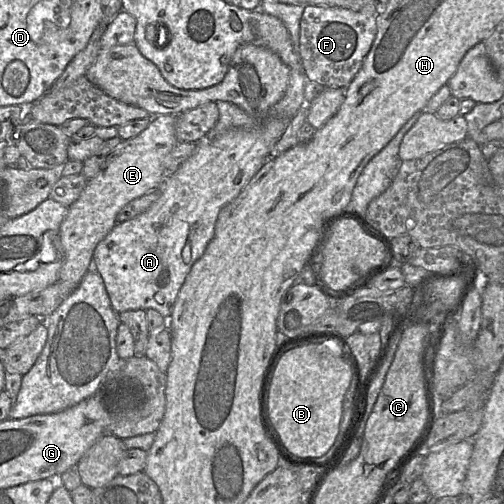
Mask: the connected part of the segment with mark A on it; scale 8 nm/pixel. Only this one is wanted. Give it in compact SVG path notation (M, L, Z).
M266 117L252 128L231 128L212 140L203 137L196 143L193 154L160 187L161 195L145 212L135 218L117 223L98 243L93 254L93 269L101 276L111 306L118 314L128 310L154 309L167 319L193 264L204 254L212 240L221 209L236 198L250 179L275 154L275 145L291 119Z

